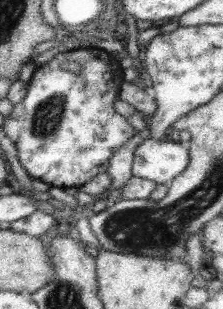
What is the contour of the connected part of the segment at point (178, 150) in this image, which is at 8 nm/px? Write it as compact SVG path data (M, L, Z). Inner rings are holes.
M144 139L135 150L132 176L168 185L182 175L189 165L186 143L177 139L167 141Z

